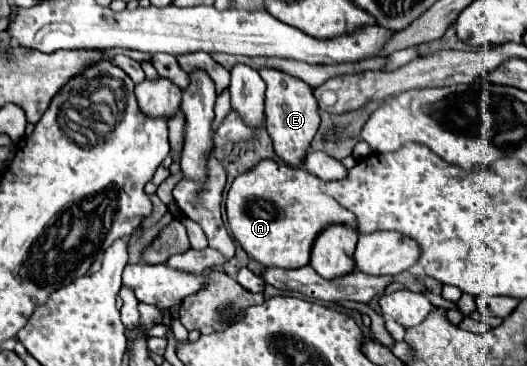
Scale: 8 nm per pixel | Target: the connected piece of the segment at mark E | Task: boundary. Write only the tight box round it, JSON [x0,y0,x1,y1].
[259,66,319,166]

